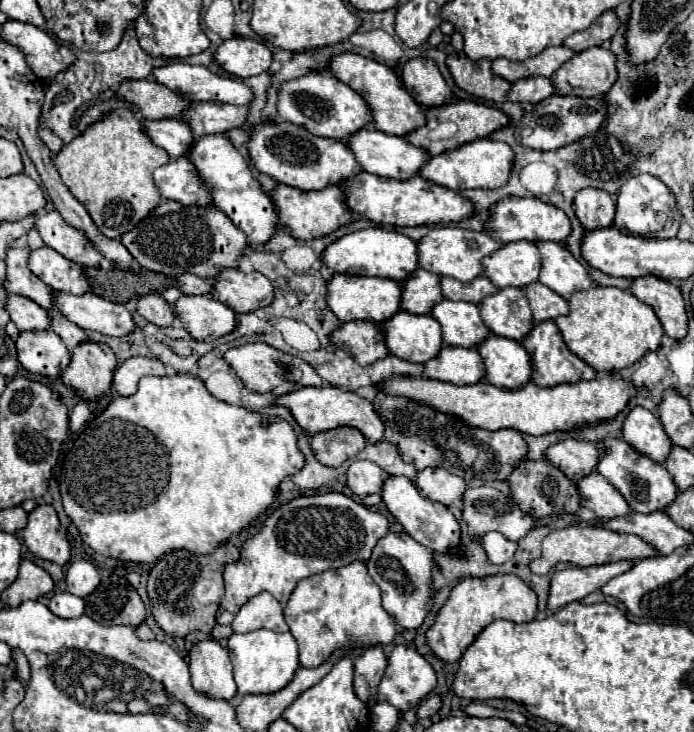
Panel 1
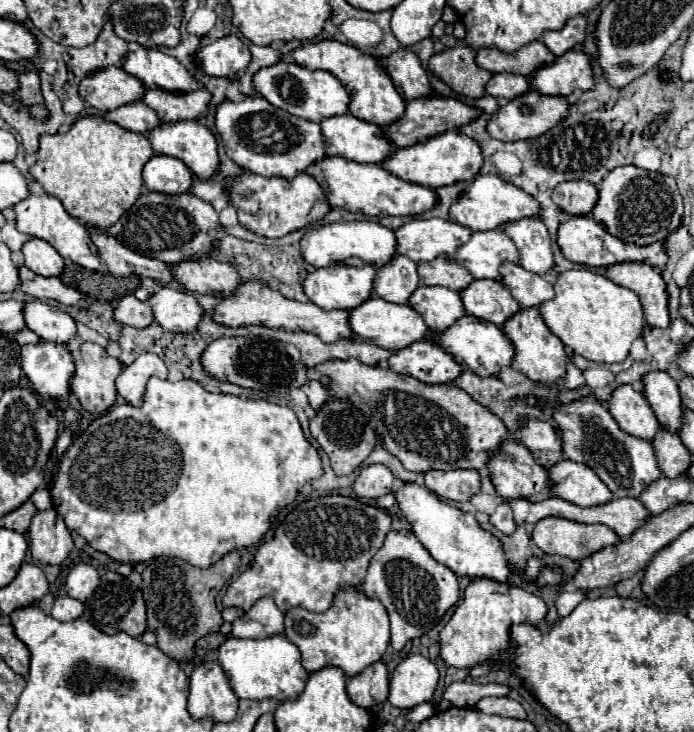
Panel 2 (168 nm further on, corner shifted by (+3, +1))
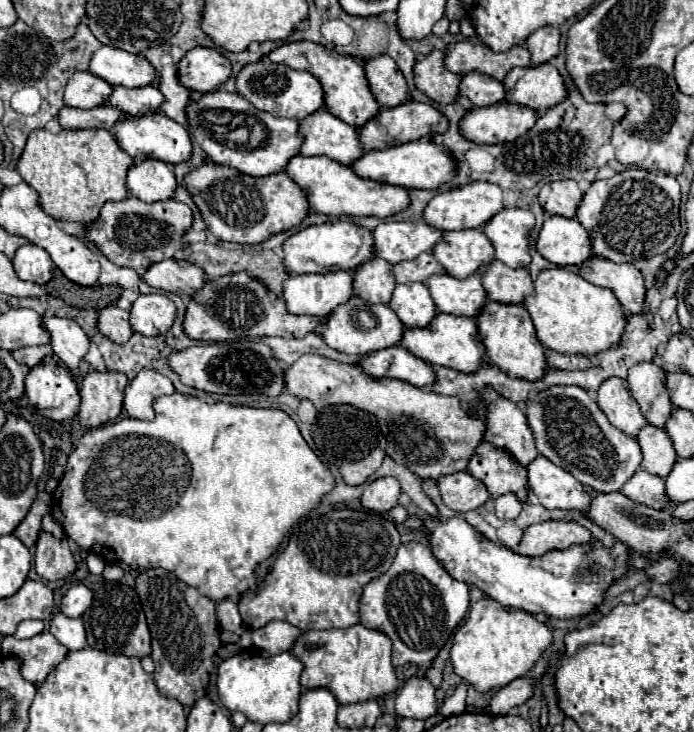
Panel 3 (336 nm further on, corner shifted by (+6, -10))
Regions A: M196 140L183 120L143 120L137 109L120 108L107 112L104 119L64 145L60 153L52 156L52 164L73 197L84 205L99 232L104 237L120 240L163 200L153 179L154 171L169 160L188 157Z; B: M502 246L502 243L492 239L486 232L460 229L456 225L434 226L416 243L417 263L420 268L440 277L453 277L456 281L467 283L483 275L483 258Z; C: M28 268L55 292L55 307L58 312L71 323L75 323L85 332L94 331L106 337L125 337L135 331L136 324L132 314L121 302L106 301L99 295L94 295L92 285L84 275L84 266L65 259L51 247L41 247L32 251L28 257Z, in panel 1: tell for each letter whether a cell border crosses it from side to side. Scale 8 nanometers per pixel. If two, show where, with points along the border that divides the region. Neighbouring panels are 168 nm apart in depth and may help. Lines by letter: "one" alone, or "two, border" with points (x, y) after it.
A: two, border (144, 120), (143, 130), (167, 153), (170, 159)
B: one
C: two, border (55, 292), (66, 291), (77, 295), (85, 292), (93, 293)

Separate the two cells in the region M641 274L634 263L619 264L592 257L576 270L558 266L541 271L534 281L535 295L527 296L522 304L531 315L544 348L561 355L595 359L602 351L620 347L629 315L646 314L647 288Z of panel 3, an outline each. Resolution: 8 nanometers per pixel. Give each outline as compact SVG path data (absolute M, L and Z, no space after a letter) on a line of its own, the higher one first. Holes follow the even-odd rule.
M592 257L576 267L583 279L613 291L627 315L646 314L647 288L641 271L634 263L615 263L603 257Z
M559 266L541 271L534 286L535 295L527 296L522 304L529 311L544 348L561 355L582 355L595 359L602 351L620 347L629 315L624 312L613 291L593 285L573 268Z

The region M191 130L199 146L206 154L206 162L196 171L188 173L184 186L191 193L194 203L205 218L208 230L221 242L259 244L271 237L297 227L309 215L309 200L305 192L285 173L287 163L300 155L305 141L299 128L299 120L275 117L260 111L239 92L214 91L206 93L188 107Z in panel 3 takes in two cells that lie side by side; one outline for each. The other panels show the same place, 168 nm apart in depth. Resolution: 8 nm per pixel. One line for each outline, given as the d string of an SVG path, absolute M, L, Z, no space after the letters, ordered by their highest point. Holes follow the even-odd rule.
M218 90L203 94L199 100L189 104L188 119L194 139L205 151L208 160L217 165L233 167L251 177L269 177L285 171L287 163L296 155L300 155L301 146L305 141L300 132L298 119L275 117L267 111L260 111L239 95L239 92L229 93L229 91Z
M207 159L202 167L185 176L184 186L191 193L194 203L205 218L208 230L221 242L233 241L249 245L264 243L278 233L289 231L300 225L310 212L309 200L305 192L293 182L293 179L289 178L285 171L269 175L269 177L251 177L233 167L217 165Z

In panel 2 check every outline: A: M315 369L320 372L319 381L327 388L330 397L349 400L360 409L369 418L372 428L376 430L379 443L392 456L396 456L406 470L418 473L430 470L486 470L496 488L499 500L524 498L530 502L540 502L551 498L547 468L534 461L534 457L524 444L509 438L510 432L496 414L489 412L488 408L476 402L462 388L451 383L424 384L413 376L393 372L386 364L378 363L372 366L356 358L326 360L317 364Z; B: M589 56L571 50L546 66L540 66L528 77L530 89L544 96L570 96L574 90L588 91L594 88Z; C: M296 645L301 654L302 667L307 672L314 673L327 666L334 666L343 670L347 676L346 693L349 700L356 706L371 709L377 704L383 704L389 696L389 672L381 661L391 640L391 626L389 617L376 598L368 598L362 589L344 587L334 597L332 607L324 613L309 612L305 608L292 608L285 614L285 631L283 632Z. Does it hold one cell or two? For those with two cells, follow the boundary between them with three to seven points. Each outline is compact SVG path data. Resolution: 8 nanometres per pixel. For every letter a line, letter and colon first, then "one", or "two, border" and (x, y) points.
A: two, border (508, 438), (490, 454), (486, 462), (486, 469)
B: one
C: two, border (380, 661), (376, 660), (359, 673), (347, 677)

